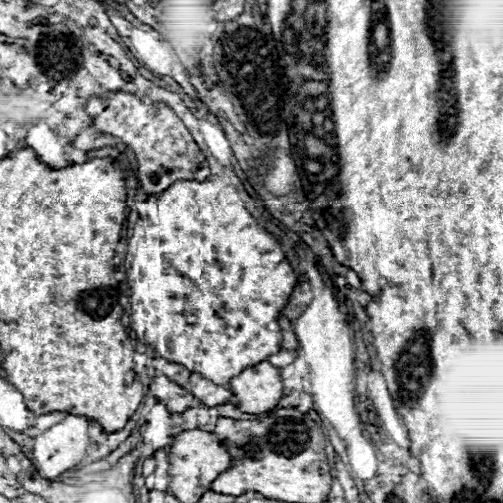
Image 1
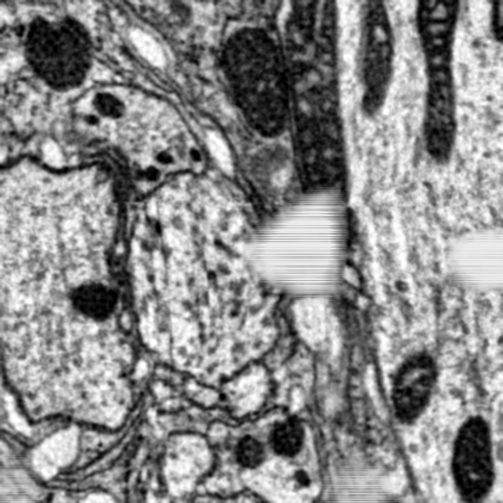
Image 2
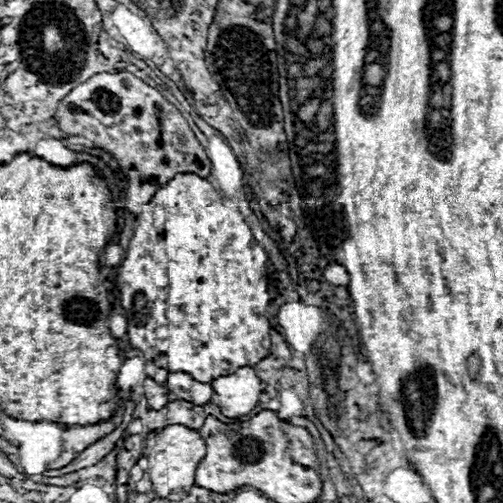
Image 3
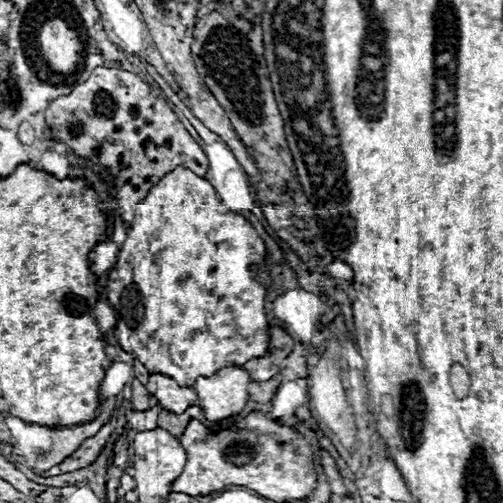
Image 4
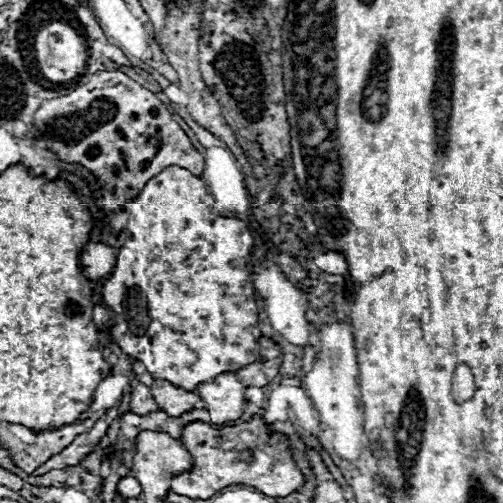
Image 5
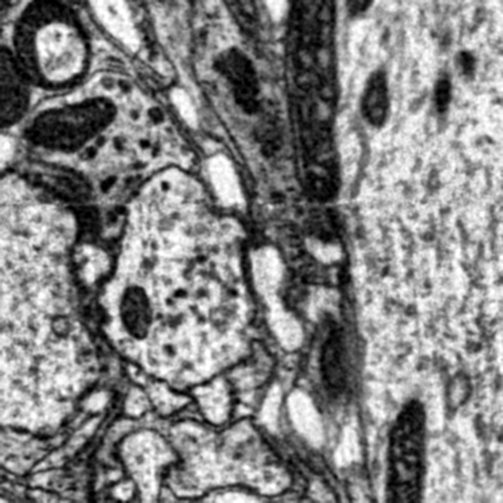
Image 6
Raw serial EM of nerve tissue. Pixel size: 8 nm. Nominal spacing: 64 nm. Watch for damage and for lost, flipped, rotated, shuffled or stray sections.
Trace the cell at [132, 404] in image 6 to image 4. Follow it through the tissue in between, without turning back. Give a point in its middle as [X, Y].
[141, 400]

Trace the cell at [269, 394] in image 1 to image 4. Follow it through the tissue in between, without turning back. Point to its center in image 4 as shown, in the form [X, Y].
[223, 396]

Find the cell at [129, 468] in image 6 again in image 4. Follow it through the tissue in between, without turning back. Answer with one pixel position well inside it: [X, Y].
[157, 460]

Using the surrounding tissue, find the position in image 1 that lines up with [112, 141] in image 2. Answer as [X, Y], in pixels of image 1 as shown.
[111, 141]

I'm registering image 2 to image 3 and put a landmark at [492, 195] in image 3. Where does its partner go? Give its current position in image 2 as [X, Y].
[492, 199]

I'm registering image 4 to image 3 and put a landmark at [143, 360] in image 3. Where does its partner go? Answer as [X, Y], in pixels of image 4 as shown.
[134, 358]

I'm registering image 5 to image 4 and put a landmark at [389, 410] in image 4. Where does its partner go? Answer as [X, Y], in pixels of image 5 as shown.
[388, 409]

